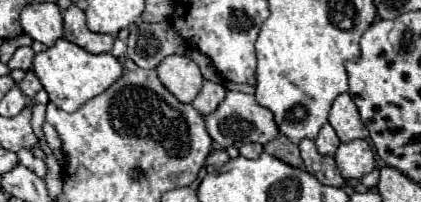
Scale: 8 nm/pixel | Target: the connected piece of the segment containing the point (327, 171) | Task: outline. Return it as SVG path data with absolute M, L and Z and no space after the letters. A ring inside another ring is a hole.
M304 138L300 142L300 154L302 154L302 160L304 160L304 170L308 174L312 174L314 178L318 178L318 182L328 184L328 186L342 186L344 184L344 178L340 176L334 158L332 156L322 156L316 150L314 140Z

